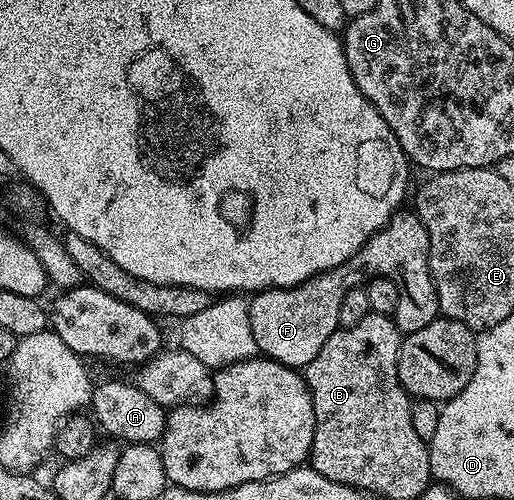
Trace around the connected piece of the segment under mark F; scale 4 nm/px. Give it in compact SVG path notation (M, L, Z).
M400 209L349 261L343 262L333 270L323 271L319 275L306 279L304 283L298 283L295 287L271 287L267 291L257 291L250 296L249 320L253 327L253 338L256 341L258 354L286 367L305 369L309 361L317 357L317 353L321 351L333 332L338 330L340 319L338 306L341 303L341 297L349 291L351 286L358 286L360 281L366 280L368 276L377 275L391 279L399 286L397 309L393 318L395 326L403 335L417 333L417 329L425 329L425 325L440 318L437 289L429 265L429 233L425 233L425 225L414 210Z

